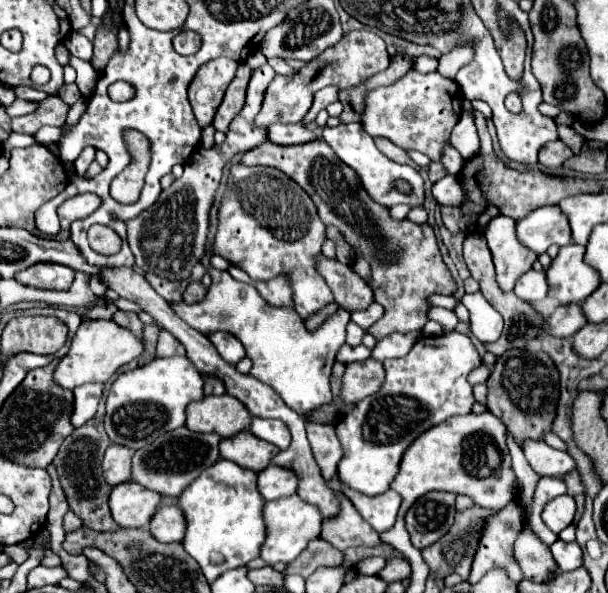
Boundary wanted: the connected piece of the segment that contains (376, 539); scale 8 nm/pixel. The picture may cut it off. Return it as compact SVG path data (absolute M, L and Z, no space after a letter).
M336 492L336 496L342 502L342 510L336 518L332 520L324 520L324 528L320 532L320 538L330 542L334 548L338 550L346 550L350 546L378 546L380 544L380 534L374 532L356 512L356 508L352 508L352 504L348 504L348 500L344 500L344 496L340 496L340 492Z

